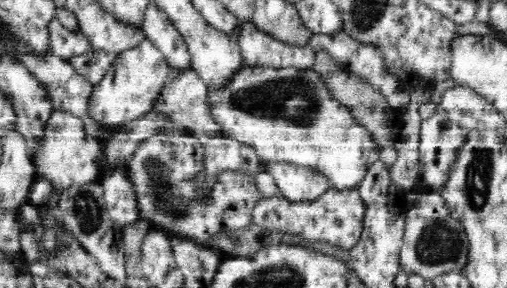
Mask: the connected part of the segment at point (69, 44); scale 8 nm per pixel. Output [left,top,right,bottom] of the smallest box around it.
[47,17,92,60]

